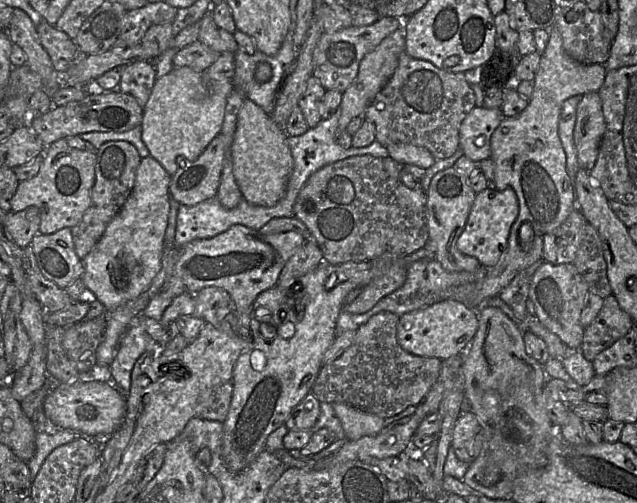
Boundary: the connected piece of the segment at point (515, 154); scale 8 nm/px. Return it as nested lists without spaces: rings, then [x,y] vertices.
[[[556,26],[548,31],[549,40],[540,56],[539,68],[532,82],[533,92],[528,105],[519,115],[504,118],[491,136],[491,159],[494,163],[494,187],[498,191],[512,188],[518,199],[519,213],[510,228],[508,246],[496,265],[487,267],[487,274],[480,280],[451,289],[449,299],[457,300],[467,307],[478,309],[506,287],[521,270],[543,259],[544,236],[554,231],[577,208],[573,181],[566,172],[566,154],[559,138],[558,127],[561,108],[565,100],[576,95],[598,92],[604,83],[606,68],[602,64],[585,65],[573,60],[563,49],[561,34]]]

